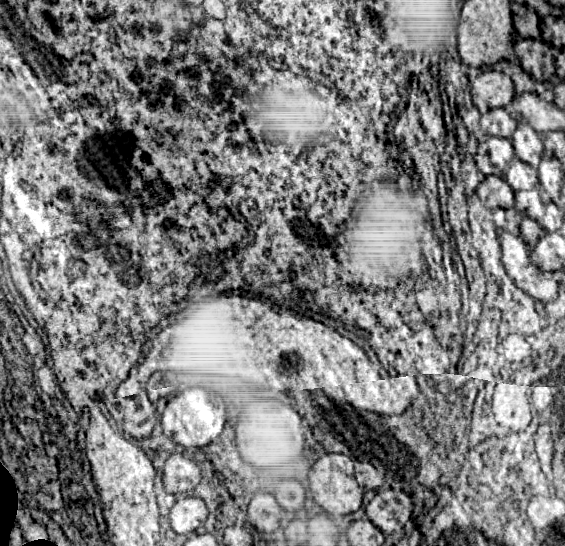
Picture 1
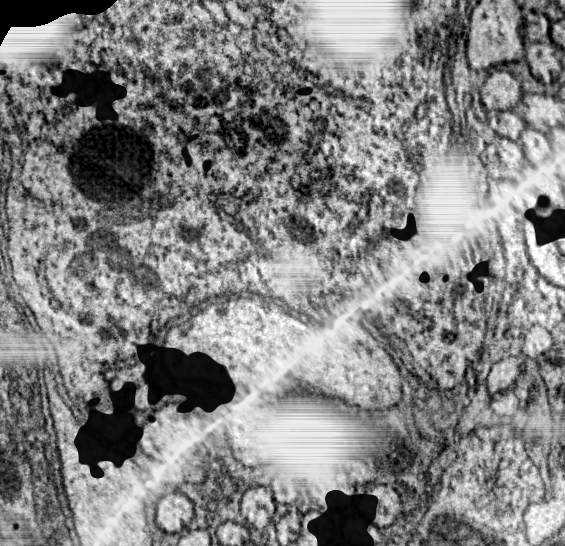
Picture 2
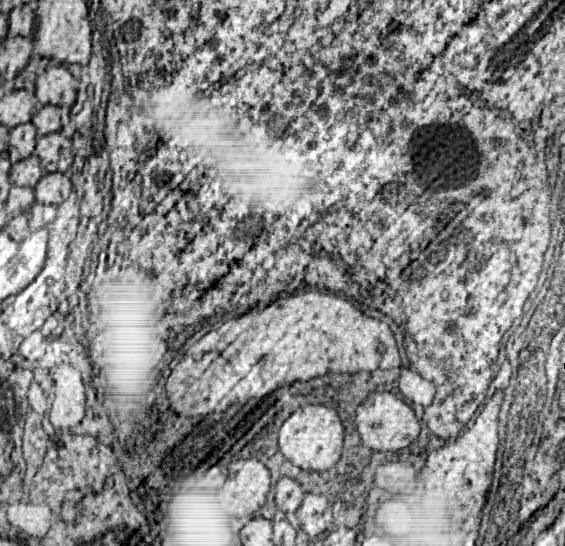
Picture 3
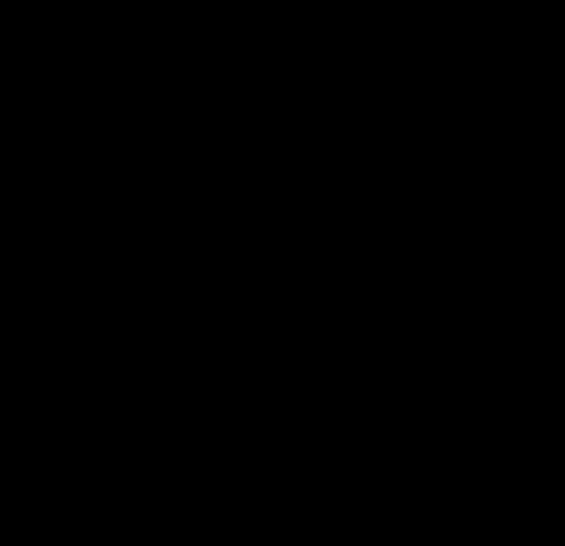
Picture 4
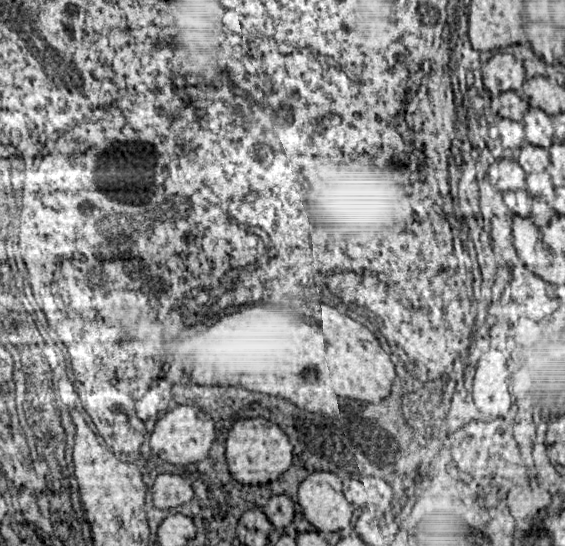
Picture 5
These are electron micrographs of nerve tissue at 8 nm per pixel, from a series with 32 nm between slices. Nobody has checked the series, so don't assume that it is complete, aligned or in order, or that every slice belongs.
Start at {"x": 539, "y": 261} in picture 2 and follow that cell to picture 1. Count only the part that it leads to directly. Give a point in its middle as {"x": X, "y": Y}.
{"x": 543, "y": 288}

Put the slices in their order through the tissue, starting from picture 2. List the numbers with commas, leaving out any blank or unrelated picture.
2, 3, 5, 1

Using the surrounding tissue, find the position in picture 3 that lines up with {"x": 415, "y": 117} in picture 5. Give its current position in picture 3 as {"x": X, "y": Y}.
{"x": 144, "y": 131}

